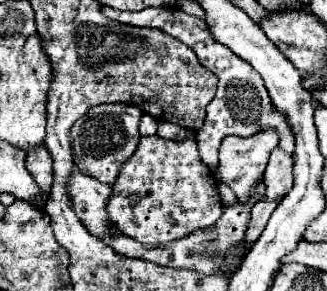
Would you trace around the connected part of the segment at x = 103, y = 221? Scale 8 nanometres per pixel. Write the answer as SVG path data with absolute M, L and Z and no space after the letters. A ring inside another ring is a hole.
M73 167L71 177L67 181L67 195L71 197L71 207L81 219L81 223L95 237L119 235L107 219L105 207L109 193L111 193L109 185L95 181L95 177L87 177L85 173L79 173L79 169Z

